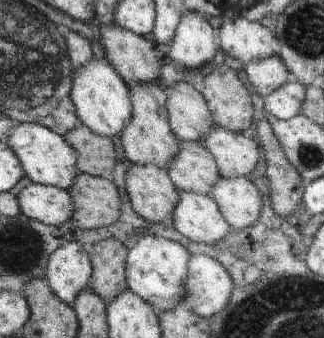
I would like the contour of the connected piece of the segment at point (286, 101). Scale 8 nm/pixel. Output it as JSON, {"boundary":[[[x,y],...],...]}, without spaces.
{"boundary":[[[287,82],[264,97],[264,110],[275,118],[287,120],[301,112],[305,89],[300,82]]]}

